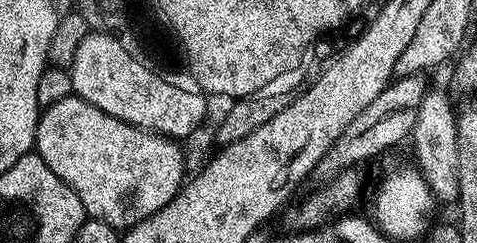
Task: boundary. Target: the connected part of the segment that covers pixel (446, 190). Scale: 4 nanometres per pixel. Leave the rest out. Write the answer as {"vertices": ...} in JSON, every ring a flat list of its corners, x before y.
{"vertices":[[427,89,426,95,420,100,419,112,414,124,412,143,414,142,414,158,431,192,439,203,457,203,460,188,460,167,458,167,456,149,456,113,455,103,450,103,440,91]]}

